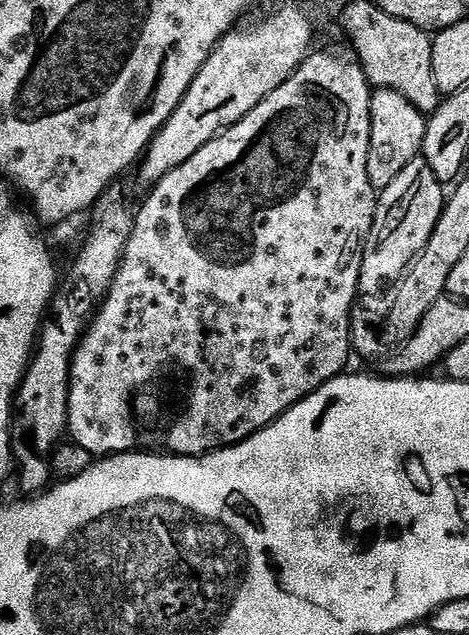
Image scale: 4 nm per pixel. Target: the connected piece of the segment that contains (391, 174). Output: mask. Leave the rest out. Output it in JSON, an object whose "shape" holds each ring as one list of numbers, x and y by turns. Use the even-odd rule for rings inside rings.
{"shape":[[376,89,370,101,370,153,366,161,366,169,370,173,370,185,378,193,385,191,392,182,410,165,410,161,421,158,424,150,424,138,428,121,425,112,414,109,402,93,394,93,394,89]]}

